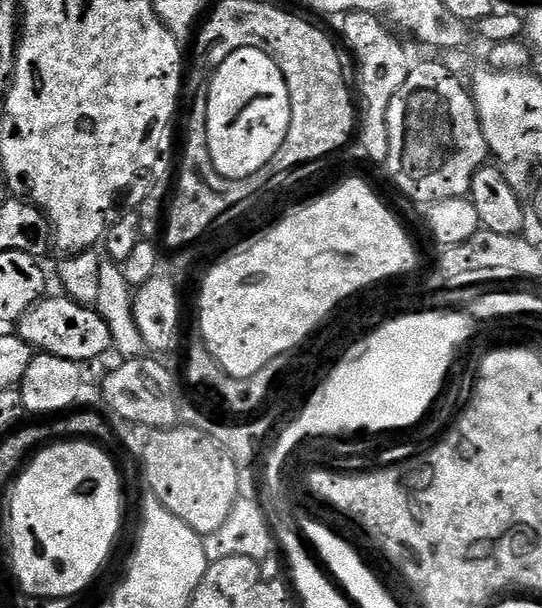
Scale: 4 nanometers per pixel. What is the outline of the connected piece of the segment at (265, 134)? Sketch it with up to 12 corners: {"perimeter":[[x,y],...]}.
{"perimeter":[[262,50],[206,85],[214,167],[246,179],[282,147],[290,93]]}

